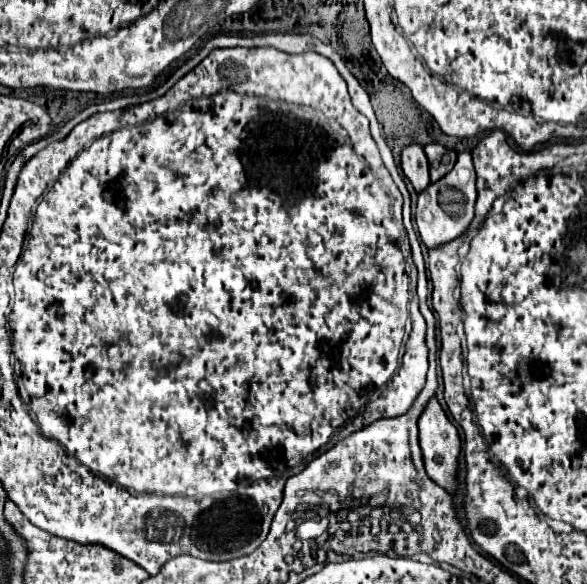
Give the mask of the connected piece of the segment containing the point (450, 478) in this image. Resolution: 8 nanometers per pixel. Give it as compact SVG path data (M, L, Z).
M430 398L426 404L420 420L418 420L418 430L420 430L420 448L422 448L422 460L426 474L442 488L454 490L456 486L456 468L458 468L458 454L460 454L460 436L454 424L448 420L446 412L442 410L440 402L436 398Z

